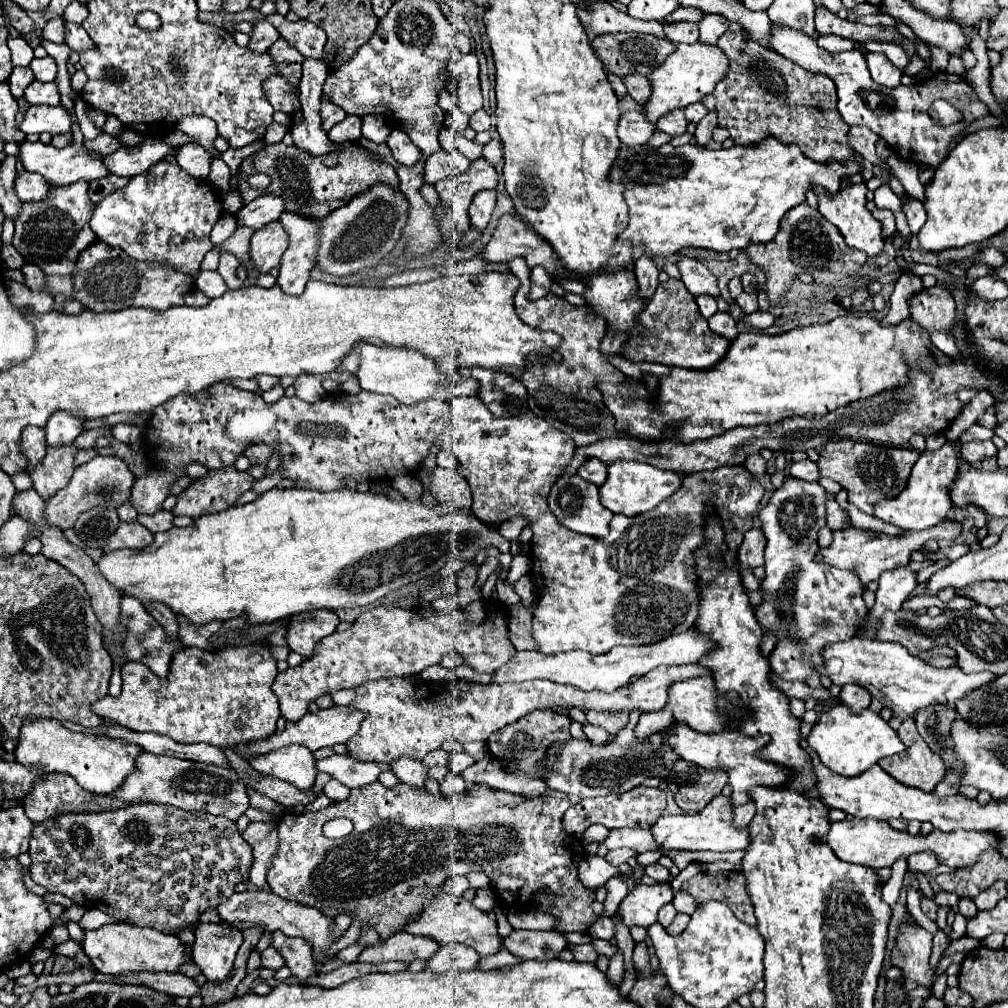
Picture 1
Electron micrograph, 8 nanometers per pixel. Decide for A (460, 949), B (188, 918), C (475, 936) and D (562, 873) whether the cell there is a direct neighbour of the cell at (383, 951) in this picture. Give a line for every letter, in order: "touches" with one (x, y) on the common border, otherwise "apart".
A: touches (435, 953)
B: apart
C: touches (425, 936)
D: touches (392, 934)

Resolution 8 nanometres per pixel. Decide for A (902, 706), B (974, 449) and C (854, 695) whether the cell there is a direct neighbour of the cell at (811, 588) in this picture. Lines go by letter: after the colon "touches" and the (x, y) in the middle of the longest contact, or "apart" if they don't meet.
A: touches (830, 644)
B: apart
C: apart

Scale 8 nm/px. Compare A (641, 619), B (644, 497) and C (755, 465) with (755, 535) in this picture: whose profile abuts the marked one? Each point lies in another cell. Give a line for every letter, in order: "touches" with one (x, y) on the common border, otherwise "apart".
A: touches (741, 543)
B: apart
C: apart

